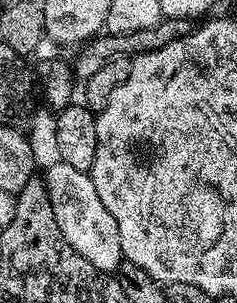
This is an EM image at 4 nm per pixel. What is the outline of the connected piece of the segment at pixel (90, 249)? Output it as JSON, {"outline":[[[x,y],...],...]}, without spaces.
{"outline":[[[54,162],[47,168],[45,179],[49,190],[49,202],[53,202],[53,214],[57,214],[57,226],[61,226],[61,234],[65,234],[65,242],[85,258],[85,262],[93,262],[97,270],[118,273],[123,263],[121,250],[121,234],[117,234],[117,222],[113,222],[113,214],[105,210],[105,202],[97,195],[97,186],[93,186],[90,175],[73,170],[73,166],[62,162]]]}

